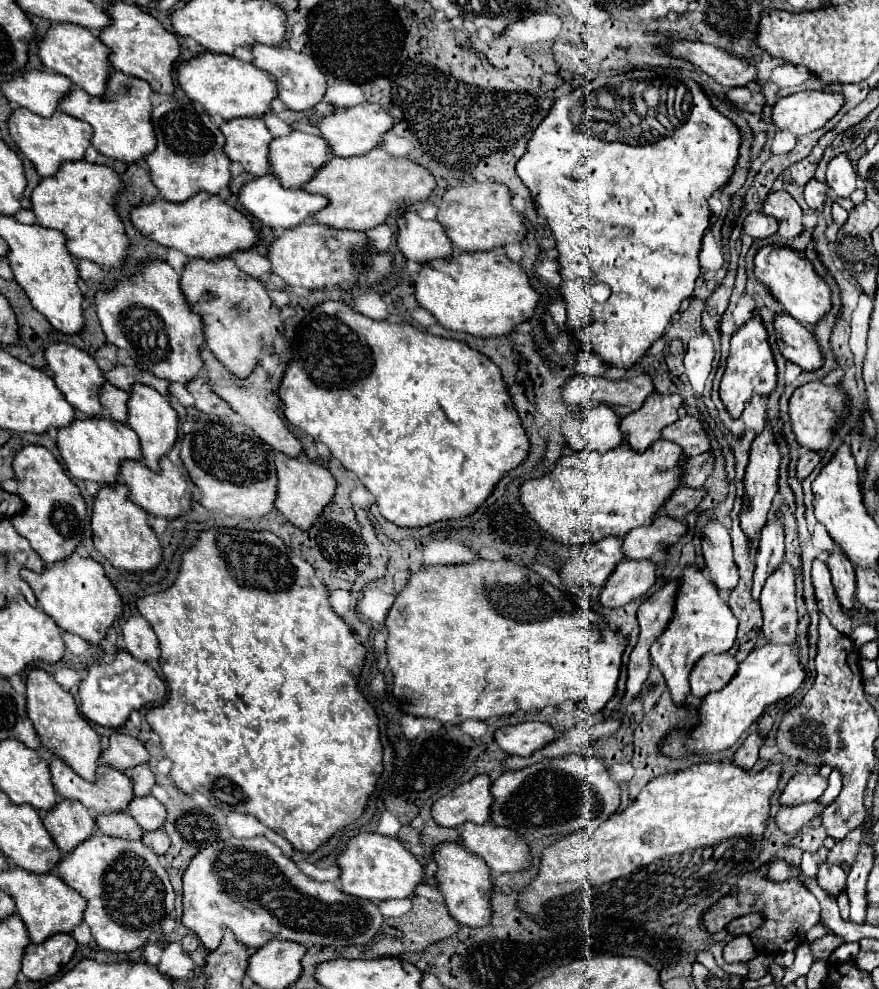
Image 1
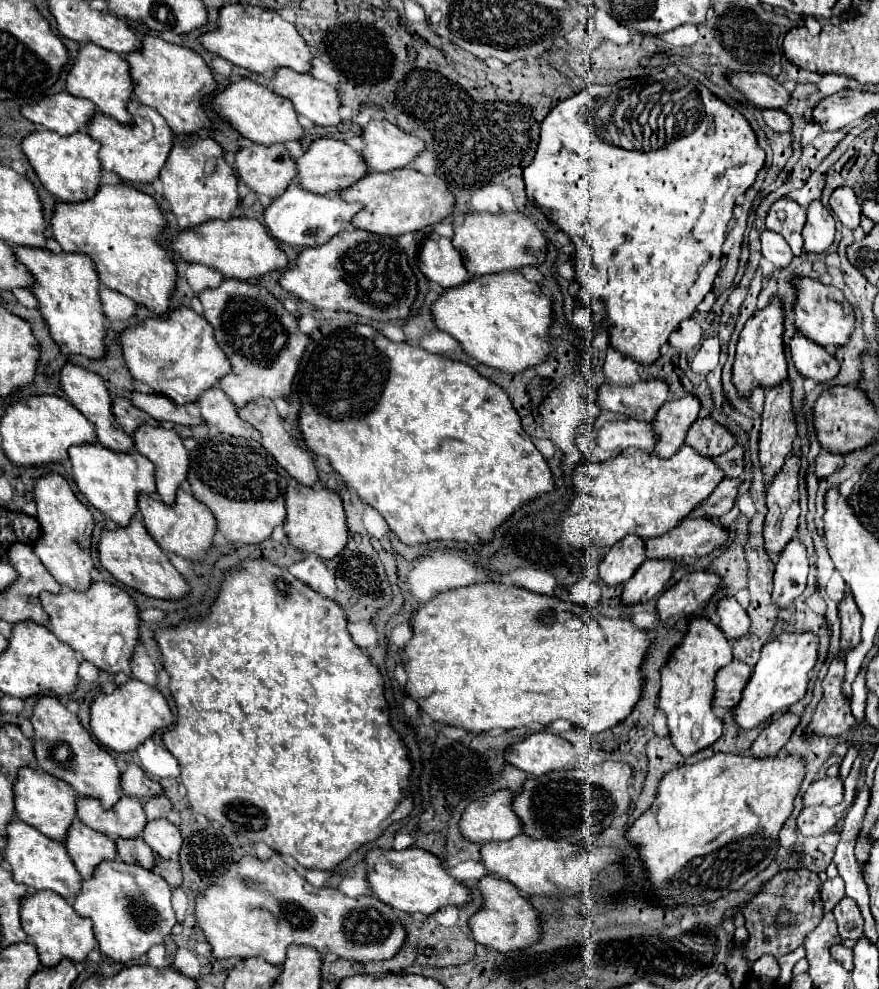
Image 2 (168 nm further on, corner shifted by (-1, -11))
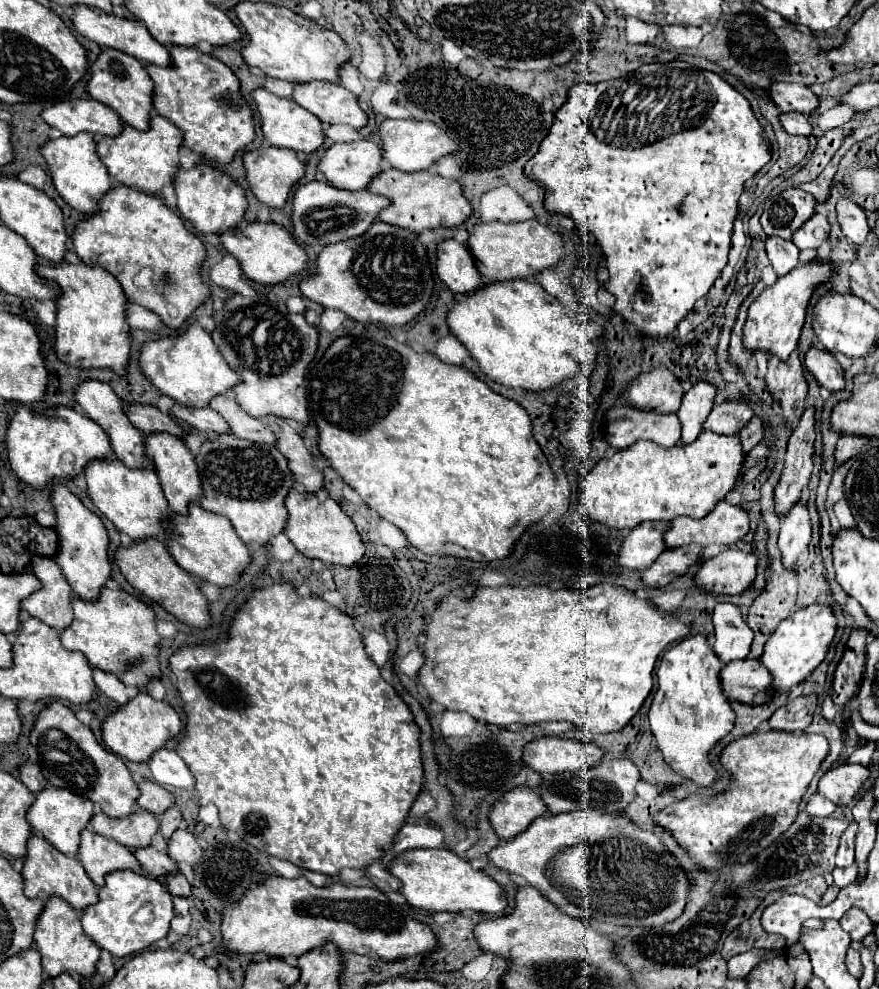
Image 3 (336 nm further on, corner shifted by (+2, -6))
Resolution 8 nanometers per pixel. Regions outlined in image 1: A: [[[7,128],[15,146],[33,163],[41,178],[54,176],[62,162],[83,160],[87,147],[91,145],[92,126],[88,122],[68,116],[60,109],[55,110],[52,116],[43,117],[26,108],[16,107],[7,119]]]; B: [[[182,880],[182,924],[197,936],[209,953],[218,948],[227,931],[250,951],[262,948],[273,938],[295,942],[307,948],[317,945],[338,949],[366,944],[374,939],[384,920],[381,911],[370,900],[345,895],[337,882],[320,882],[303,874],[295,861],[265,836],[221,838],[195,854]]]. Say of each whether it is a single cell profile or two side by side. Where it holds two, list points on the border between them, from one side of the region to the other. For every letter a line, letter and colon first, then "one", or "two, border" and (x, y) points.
A: one
B: one

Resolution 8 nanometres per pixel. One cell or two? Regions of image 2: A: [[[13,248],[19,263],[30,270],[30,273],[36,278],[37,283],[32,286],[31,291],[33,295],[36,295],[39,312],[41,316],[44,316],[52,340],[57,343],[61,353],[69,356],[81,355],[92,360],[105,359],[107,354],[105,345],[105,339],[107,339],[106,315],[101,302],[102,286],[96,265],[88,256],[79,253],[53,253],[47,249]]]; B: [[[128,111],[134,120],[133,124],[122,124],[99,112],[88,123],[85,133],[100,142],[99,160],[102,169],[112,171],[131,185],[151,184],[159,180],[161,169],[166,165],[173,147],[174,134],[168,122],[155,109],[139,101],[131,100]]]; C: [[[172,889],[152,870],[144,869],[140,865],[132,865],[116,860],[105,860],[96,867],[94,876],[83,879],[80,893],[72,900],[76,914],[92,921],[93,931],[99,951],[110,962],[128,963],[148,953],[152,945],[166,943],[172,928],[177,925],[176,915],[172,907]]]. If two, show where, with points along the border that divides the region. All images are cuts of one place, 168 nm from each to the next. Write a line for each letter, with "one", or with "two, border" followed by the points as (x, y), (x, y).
A: one
B: one
C: one

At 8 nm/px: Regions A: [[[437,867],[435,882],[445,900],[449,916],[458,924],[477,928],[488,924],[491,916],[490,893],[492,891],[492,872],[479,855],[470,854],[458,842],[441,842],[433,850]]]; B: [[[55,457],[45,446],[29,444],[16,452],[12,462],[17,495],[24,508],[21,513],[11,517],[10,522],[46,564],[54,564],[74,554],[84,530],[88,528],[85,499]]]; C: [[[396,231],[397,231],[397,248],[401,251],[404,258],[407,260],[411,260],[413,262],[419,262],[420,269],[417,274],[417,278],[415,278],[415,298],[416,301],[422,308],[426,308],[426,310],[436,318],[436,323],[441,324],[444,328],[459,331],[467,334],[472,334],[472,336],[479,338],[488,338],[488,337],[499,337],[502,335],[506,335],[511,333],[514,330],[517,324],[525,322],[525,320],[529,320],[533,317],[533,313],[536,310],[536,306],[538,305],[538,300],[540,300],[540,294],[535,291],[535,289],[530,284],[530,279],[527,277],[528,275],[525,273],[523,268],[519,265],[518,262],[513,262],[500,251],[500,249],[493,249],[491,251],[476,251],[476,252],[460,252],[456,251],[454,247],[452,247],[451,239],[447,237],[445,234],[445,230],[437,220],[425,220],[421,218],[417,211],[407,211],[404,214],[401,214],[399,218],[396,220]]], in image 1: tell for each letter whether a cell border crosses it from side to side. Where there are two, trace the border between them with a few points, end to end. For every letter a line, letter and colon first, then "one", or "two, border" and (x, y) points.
A: one
B: one
C: two, border (454, 249), (446, 257), (420, 263)

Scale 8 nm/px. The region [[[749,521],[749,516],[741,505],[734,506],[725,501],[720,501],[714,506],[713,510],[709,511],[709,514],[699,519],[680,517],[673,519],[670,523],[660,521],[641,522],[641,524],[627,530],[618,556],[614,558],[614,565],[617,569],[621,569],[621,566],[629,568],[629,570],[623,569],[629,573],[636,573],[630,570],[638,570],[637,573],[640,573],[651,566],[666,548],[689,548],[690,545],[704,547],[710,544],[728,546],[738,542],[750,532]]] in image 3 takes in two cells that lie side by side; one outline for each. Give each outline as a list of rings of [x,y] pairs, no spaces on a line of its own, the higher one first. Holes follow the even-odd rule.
[[[720,501],[714,506],[713,510],[709,511],[709,514],[706,514],[702,518],[680,517],[673,519],[664,535],[662,535],[662,541],[665,541],[667,548],[689,548],[690,545],[704,547],[710,544],[728,546],[734,544],[734,542],[738,542],[738,540],[741,540],[741,538],[744,538],[750,532],[749,521],[749,516],[741,505],[734,506],[725,501]]]
[[[645,521],[627,530],[618,556],[614,558],[617,569],[625,566],[629,570],[623,570],[629,573],[636,573],[630,570],[640,573],[651,566],[667,548],[662,535],[669,526],[668,522]]]

